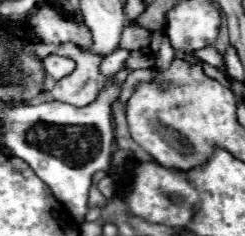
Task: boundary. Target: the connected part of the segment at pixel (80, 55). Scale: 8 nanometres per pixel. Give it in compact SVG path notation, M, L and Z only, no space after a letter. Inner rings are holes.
M23 41L17 47L25 49L44 59L48 55L55 53L67 57L73 57L77 61L77 67L71 75L59 79L51 91L55 101L69 103L75 107L85 107L97 99L97 93L101 91L101 73L99 73L99 63L101 57L91 55L89 51L81 51L73 43L52 45Z

